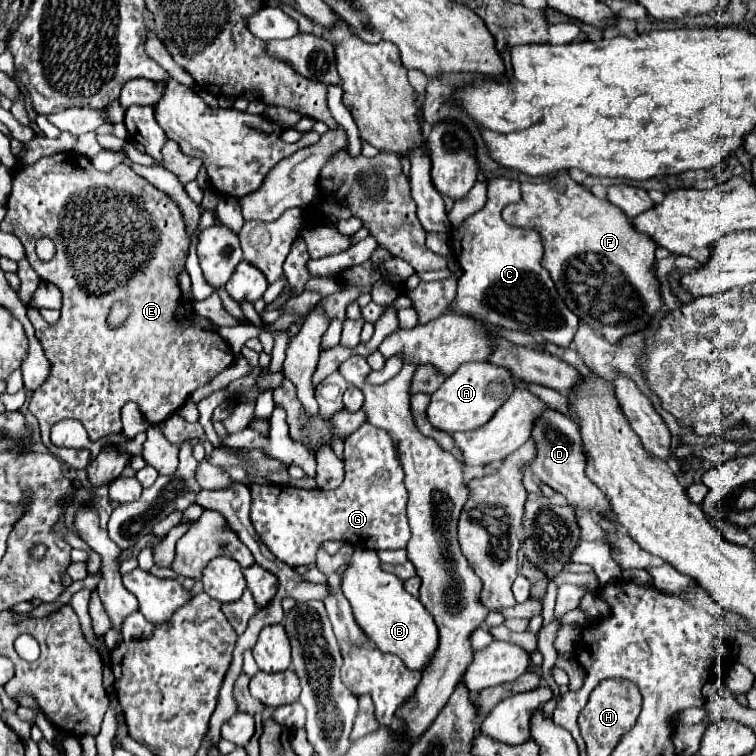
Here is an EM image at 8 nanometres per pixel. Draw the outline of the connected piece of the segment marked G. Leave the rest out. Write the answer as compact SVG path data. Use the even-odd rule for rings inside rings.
M362 424L344 440L344 482L336 490L302 490L294 486L262 486L254 484L252 490L252 510L250 520L262 542L272 550L272 554L288 566L304 566L316 562L318 546L326 540L340 540L352 546L362 546L370 550L392 550L406 548L410 540L410 528L406 522L408 490L404 486L404 470L398 462L398 454L390 436L370 424Z

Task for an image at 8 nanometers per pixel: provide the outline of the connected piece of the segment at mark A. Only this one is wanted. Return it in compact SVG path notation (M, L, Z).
M466 362L432 394L426 414L434 426L450 434L460 430L476 430L494 416L494 412L514 390L514 374L510 374L508 368L492 362Z

